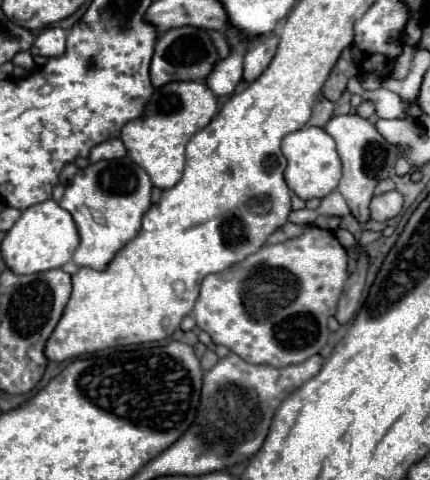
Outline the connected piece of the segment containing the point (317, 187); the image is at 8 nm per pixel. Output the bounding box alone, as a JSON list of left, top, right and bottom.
[282,126,340,200]

